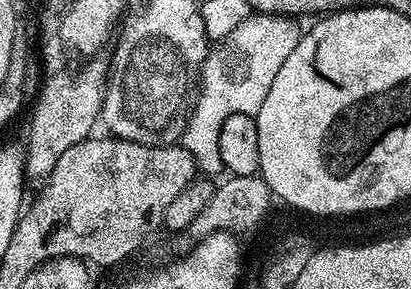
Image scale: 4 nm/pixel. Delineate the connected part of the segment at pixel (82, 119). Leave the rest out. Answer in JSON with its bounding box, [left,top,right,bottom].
[24,60,105,180]

